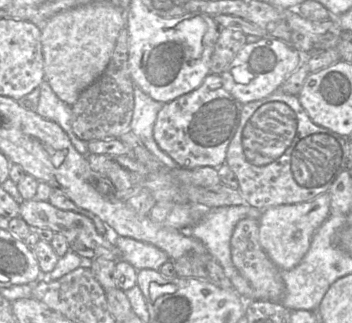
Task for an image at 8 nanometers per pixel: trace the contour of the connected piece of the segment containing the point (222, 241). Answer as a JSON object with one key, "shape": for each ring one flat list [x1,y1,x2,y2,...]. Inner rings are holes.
{"shape":[[247,204,213,207,206,210,203,217,192,228,190,234,204,244,210,256,214,257,223,267,225,275,229,278,232,287,246,300,259,300,259,293,253,289,250,283,239,273,231,258,231,237,237,223,247,216,260,218,261,212]]}

